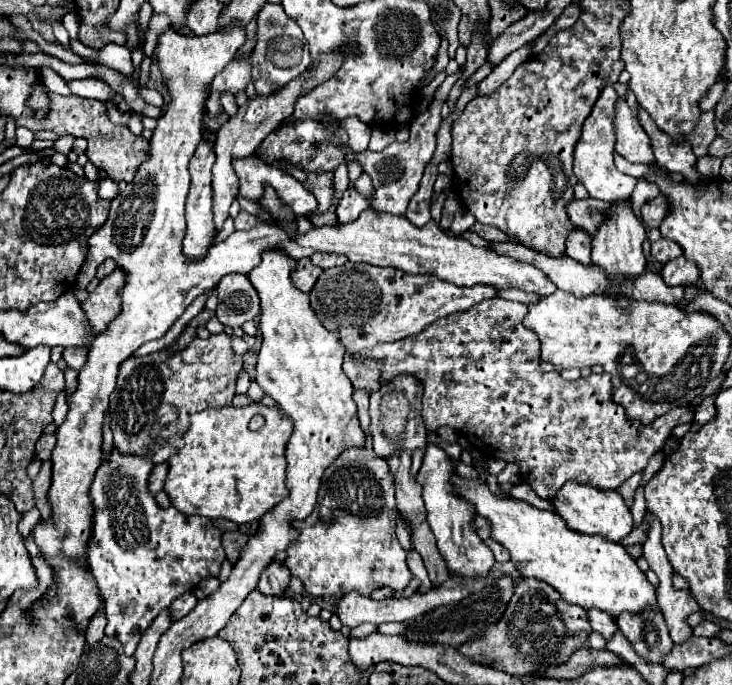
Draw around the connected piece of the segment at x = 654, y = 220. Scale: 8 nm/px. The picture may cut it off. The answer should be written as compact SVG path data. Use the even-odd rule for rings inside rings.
M658 195L656 199L648 201L644 207L642 207L642 219L650 225L650 227L660 227L662 219L666 217L670 209L670 201L664 197L664 195Z

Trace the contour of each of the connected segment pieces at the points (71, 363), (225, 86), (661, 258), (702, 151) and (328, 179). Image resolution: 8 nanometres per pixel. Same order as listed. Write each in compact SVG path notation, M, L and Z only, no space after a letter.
M78 347L76 349L66 349L64 351L64 361L68 363L68 367L80 371L86 363L86 353L84 353L84 349L78 349Z
M250 55L242 57L242 59L232 59L232 63L228 63L228 67L224 67L224 71L212 81L210 87L210 95L206 101L206 109L210 117L218 117L224 109L220 103L222 93L242 93L246 91L246 85L252 81L252 61Z
M660 239L652 243L652 259L658 263L668 263L670 259L676 259L680 255L682 255L682 247L670 239Z
M706 111L700 117L700 123L696 125L696 131L688 137L694 155L699 158L708 154L708 147L716 137L716 127L714 127L714 111Z
M304 171L304 175L304 187L314 193L318 201L312 215L328 211L334 205L334 171Z

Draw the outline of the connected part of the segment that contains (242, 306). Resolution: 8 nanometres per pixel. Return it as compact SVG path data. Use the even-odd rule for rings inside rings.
M232 273L220 281L216 317L226 327L242 327L246 321L254 321L260 315L260 299L246 275Z

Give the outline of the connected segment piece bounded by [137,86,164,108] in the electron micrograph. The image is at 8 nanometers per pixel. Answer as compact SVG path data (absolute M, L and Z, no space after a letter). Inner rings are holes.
M137 86L137 91L139 96L146 101L146 103L154 105L156 107L161 107L164 103L161 94L153 89L149 89L147 87Z

